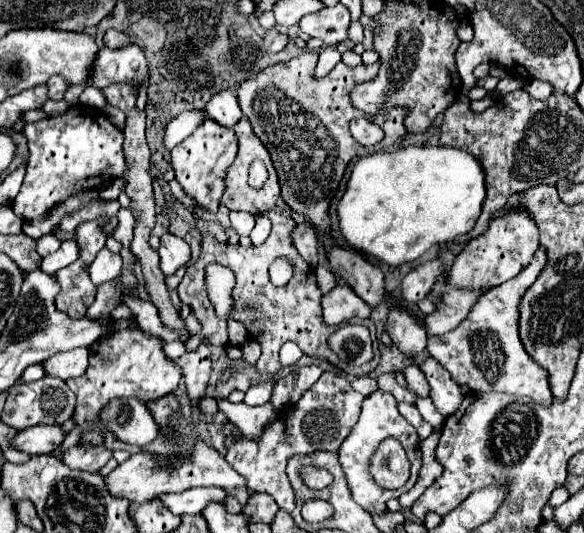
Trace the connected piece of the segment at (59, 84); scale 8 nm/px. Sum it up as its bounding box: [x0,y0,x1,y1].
[48,77,68,101]

